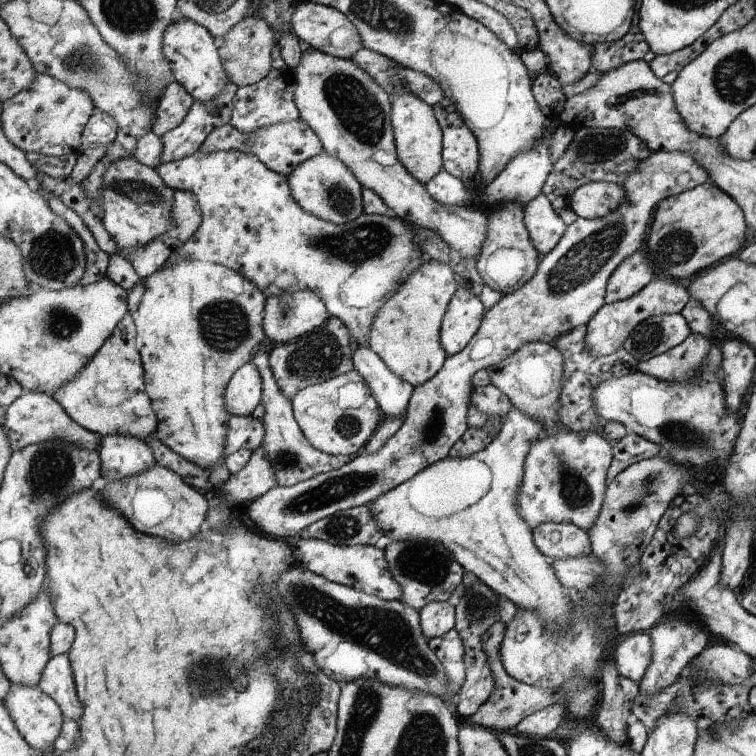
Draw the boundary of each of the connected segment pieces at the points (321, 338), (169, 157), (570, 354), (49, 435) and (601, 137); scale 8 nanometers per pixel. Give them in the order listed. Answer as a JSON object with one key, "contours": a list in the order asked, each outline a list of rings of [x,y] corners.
{"contours":[[[[331,316],[320,331],[291,344],[283,343],[272,350],[270,362],[281,391],[293,400],[306,387],[319,385],[349,373],[354,368],[355,348],[356,343],[347,326],[338,317]]],[[[230,82],[228,88],[217,99],[211,100],[209,103],[196,101],[183,123],[161,137],[163,142],[162,164],[195,155],[206,144],[206,141],[215,130],[222,128],[224,125],[230,125],[234,100],[238,90],[239,87]]],[[[587,326],[578,327],[575,331],[561,336],[555,341],[556,348],[564,356],[563,392],[560,397],[558,416],[565,426],[578,432],[602,431],[604,420],[596,414],[593,401],[593,392],[598,385],[614,377],[623,377],[634,374],[638,370],[640,361],[630,354],[624,347],[613,355],[593,356],[586,346],[588,334]]],[[[27,391],[6,410],[4,428],[9,433],[12,450],[25,449],[53,439],[62,439],[85,449],[99,449],[104,440],[101,434],[88,431],[69,417],[65,408],[49,393]]],[[[581,127],[564,155],[555,164],[554,172],[549,176],[543,193],[557,210],[571,208],[575,192],[589,182],[610,181],[623,185],[637,166],[651,154],[649,149],[635,134],[626,129],[605,129]]]]}

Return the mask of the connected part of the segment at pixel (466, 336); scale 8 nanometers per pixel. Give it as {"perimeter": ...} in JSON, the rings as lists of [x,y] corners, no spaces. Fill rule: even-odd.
{"perimeter":[[[461,287],[445,316],[441,343],[448,357],[460,354],[480,332],[487,309],[479,295]]]}

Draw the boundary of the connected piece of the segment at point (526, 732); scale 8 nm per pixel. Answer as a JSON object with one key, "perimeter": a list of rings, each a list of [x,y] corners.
{"perimeter":[[[556,703],[525,718],[514,732],[525,737],[551,737],[560,728],[563,716],[568,716],[564,706]]]}

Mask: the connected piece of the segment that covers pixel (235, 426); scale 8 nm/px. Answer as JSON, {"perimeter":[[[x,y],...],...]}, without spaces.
{"perimeter":[[[230,416],[224,454],[229,457],[246,447],[250,447],[255,452],[263,445],[265,436],[263,419],[255,419],[251,416]]]}

